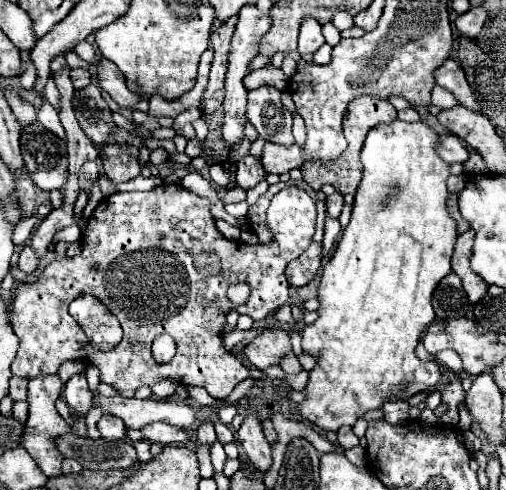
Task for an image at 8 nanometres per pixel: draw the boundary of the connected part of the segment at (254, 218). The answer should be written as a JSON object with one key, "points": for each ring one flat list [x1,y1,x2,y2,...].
{"points":[[285,182,271,184,269,190,267,190,263,196,259,196,259,200,249,208,247,220,249,220,249,226,251,226,251,230,257,234,257,238,259,238,261,244,267,244,267,242,271,240,271,232,269,232,267,222,265,222,265,212,267,212,267,208,269,208,269,202,271,202,273,194,277,194,279,188,285,188,285,186,287,186]]}

